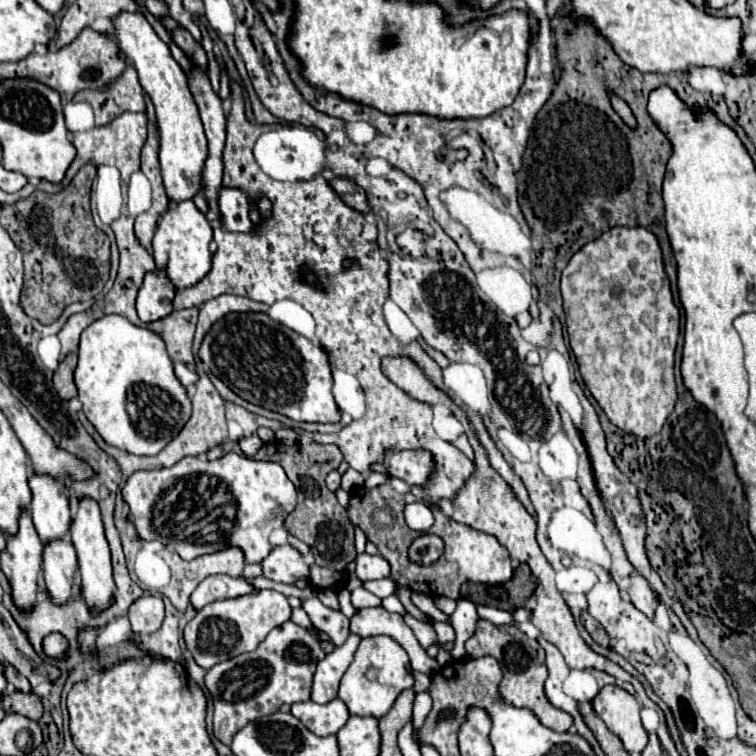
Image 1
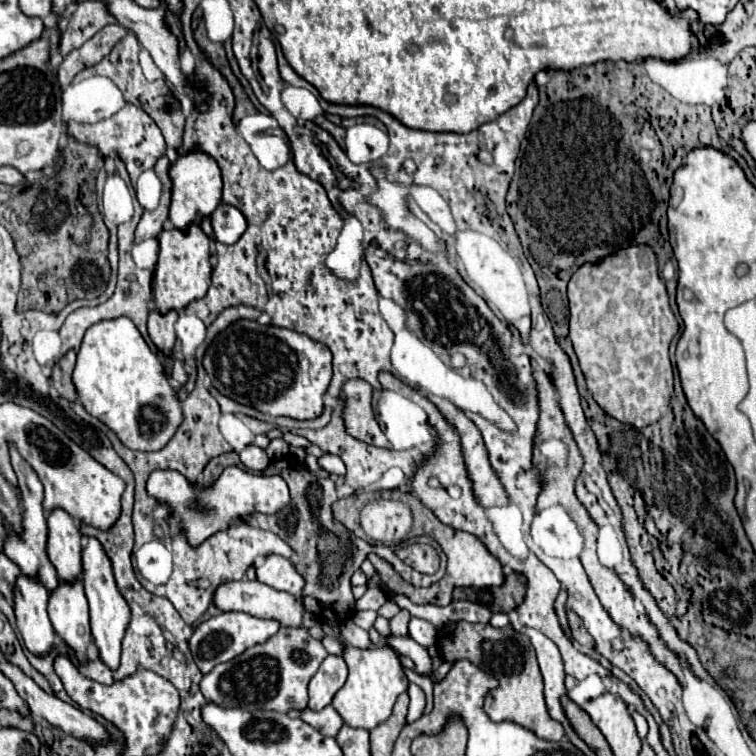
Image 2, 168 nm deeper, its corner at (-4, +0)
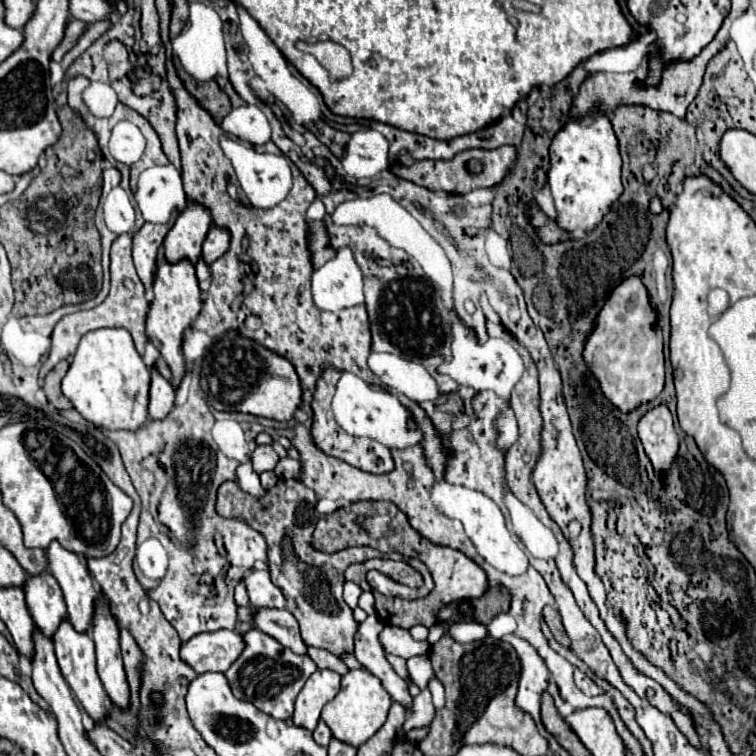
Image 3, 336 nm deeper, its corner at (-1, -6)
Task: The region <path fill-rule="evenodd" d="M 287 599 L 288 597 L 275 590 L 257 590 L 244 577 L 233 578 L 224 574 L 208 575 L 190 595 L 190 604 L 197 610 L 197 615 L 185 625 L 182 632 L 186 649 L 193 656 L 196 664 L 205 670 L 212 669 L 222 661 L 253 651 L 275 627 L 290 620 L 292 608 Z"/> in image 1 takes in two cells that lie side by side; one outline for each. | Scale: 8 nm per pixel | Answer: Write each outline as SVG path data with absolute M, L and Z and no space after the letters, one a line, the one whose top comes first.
M208 575L190 595L190 604L196 609L202 609L212 601L240 597L256 591L256 587L247 582L244 577L229 577L229 575Z
M259 589L240 597L212 601L197 610L183 629L186 649L205 670L259 646L275 627L289 621L292 614L288 597L271 589Z

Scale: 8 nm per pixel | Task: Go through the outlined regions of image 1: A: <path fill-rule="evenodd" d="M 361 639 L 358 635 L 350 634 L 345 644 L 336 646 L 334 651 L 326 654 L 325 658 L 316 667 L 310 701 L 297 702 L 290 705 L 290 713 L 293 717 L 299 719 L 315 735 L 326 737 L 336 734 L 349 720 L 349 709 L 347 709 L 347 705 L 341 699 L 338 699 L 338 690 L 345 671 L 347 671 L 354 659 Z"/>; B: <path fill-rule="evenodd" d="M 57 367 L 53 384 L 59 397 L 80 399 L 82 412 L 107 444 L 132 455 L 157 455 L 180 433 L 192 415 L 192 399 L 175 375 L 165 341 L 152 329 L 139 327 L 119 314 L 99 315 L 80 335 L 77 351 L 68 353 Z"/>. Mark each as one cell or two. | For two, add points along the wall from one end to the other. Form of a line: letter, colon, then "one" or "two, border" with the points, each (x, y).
A: two, border (337, 698), (332, 698), (324, 703), (310, 700)
B: two, border (77, 351), (73, 380), (78, 396)

